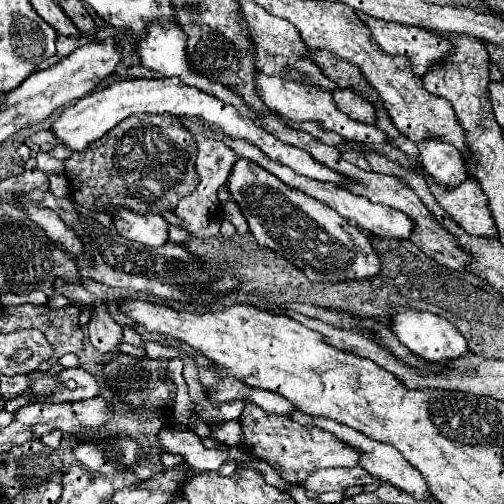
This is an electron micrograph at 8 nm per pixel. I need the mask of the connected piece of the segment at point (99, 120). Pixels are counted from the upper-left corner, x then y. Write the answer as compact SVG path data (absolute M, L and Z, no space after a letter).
M164 76L164 78L136 78L136 80L114 82L106 88L102 88L100 92L92 92L92 94L76 100L76 104L68 106L54 120L50 130L72 152L84 152L92 142L100 140L108 130L112 130L124 118L134 116L134 114L172 114L172 116L180 116L180 118L198 118L206 126L218 128L222 134L226 134L234 140L246 140L246 142L258 146L270 160L276 160L276 162L292 168L298 174L310 176L310 178L320 180L320 182L332 182L332 184L338 184L338 186L344 186L350 180L348 176L338 174L338 172L330 170L328 166L312 160L312 156L308 156L308 152L298 150L298 148L278 140L270 132L266 132L256 120L242 116L232 104L224 104L216 96L184 84L176 76L172 76L172 78L168 78L168 76Z

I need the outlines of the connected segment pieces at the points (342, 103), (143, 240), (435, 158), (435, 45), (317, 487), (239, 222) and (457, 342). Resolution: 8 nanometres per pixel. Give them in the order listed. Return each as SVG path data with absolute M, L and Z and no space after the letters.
M340 90L340 92L334 92L332 96L334 96L334 100L336 100L336 106L338 106L344 114L348 114L348 116L354 118L354 120L374 124L376 112L374 112L374 108L372 108L370 102L366 102L364 98L360 98L360 94L354 94L352 90Z
M130 210L112 212L120 236L144 246L162 246L168 242L168 222L158 214L134 214Z
M424 138L416 146L420 150L418 160L424 172L430 174L438 184L452 188L464 182L468 176L462 152L456 146L446 144L440 138Z
M358 12L360 20L370 28L370 32L374 34L376 42L380 44L380 48L390 54L390 56L406 56L412 64L412 72L416 76L424 76L428 70L432 70L436 64L444 62L448 56L452 56L452 44L448 40L444 40L442 36L436 36L436 34L428 34L424 32L422 28L408 28L408 26L402 26L402 24L392 24L392 22L384 22L384 20L376 20L376 18L370 18L368 14L364 12Z
M362 466L352 468L322 468L316 470L308 480L304 480L302 486L314 492L330 492L330 490L346 490L350 486L366 486L374 484L378 478L372 476Z
M226 202L220 206L220 214L224 220L232 222L238 230L238 234L248 234L248 224L246 224L246 218L240 214L238 206L234 202Z
M402 310L392 316L392 332L404 342L416 356L426 362L436 362L436 354L466 354L468 342L460 330L448 320L416 310Z

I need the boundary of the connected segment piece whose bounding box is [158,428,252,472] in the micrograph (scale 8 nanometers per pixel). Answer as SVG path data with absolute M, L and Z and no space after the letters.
M162 428L158 434L158 444L164 452L182 456L194 470L218 470L224 462L234 460L246 460L252 458L246 450L242 450L240 446L230 448L228 452L220 452L220 450L210 450L204 448L200 438L192 432L192 430L176 430L176 428Z

